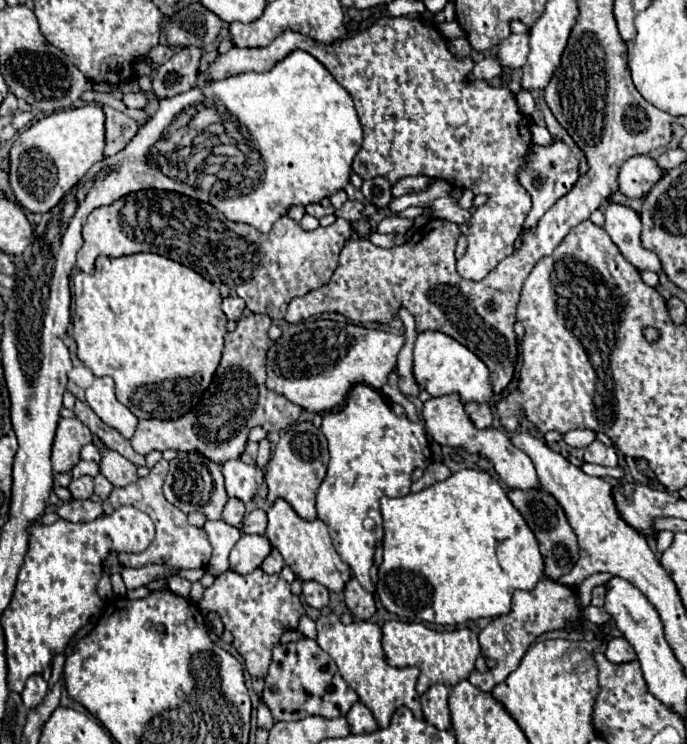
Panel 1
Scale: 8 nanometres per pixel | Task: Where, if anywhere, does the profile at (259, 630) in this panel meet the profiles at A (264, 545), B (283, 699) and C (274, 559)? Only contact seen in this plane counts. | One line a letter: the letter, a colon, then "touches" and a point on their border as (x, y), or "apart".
A: touches (243, 574)
B: touches (271, 660)
C: touches (267, 573)

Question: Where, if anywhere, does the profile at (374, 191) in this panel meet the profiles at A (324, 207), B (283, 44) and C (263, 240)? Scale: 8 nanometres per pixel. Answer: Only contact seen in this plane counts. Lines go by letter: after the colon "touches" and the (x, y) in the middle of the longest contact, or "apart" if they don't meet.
A: apart
B: touches (379, 176)
C: apart

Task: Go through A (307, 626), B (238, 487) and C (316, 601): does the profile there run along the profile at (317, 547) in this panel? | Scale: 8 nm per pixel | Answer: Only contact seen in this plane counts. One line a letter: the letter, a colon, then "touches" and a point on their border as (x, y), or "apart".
A: apart
B: apart
C: touches (317, 582)

